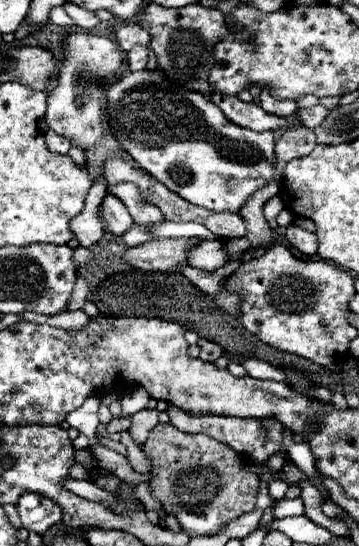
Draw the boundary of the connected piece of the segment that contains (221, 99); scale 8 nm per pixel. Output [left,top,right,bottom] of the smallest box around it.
[212,94,298,132]

